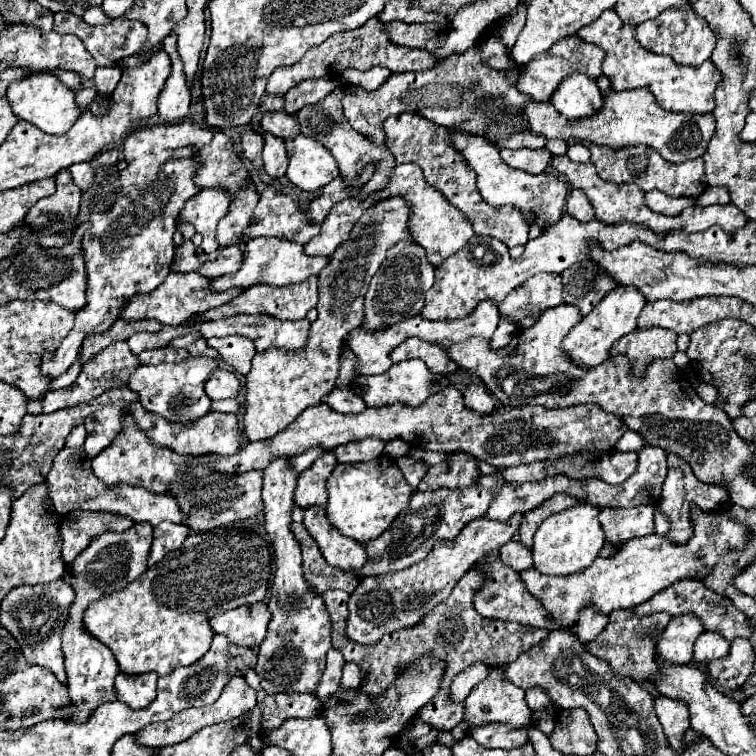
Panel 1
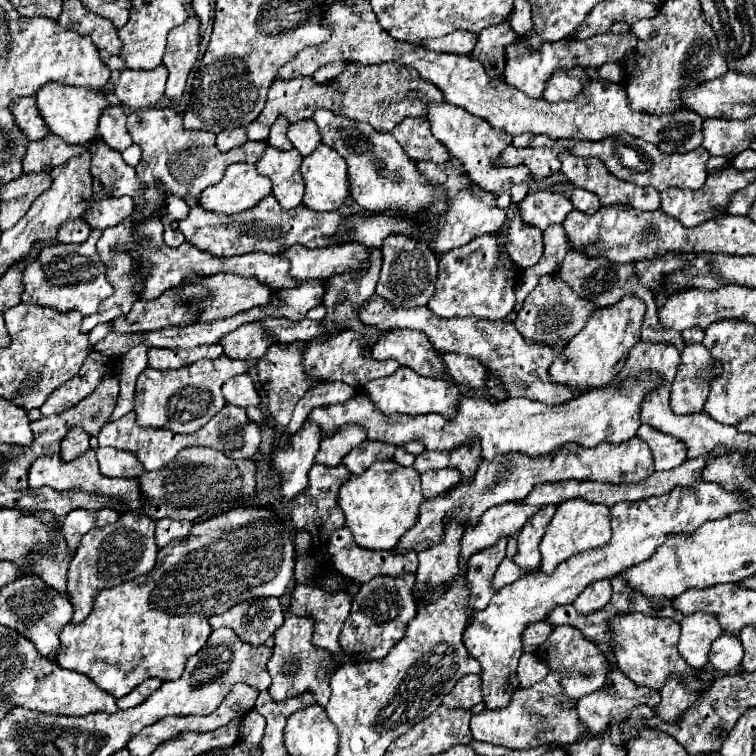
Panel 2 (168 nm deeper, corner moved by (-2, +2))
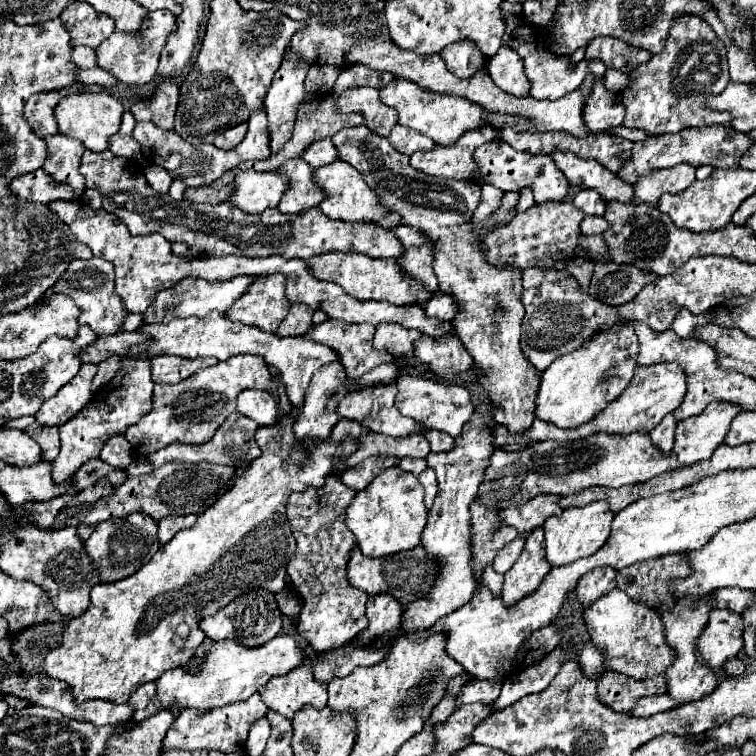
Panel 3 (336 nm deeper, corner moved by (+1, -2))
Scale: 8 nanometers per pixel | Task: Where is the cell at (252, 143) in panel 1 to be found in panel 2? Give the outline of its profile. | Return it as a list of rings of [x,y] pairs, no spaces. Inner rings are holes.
[[[268,147],[264,157],[256,163],[258,171],[272,179],[274,197],[284,209],[294,209],[302,205],[304,197],[304,181],[300,175],[300,161],[304,157],[296,151],[280,151]]]

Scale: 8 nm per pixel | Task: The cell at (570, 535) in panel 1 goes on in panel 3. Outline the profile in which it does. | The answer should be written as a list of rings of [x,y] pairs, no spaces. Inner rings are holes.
[[[595,501],[585,507],[567,507],[561,515],[551,515],[545,523],[545,559],[551,567],[569,565],[581,557],[589,557],[599,551],[611,533],[613,513],[605,501]]]

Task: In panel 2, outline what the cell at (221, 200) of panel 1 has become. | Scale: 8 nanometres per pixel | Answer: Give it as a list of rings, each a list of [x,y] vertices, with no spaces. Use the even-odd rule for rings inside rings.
[[[232,163],[220,183],[204,189],[200,205],[216,213],[238,213],[252,209],[268,195],[272,195],[272,183],[258,173],[256,165]]]

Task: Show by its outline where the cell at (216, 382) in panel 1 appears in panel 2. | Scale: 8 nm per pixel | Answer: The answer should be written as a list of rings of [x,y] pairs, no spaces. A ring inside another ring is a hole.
[[[236,375],[224,383],[224,399],[236,407],[260,407],[262,397],[248,375]]]

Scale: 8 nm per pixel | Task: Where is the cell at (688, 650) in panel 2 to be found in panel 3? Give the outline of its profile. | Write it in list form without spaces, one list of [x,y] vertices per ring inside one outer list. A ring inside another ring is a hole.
[[[713,609],[709,613],[709,619],[707,619],[703,633],[697,637],[697,643],[695,643],[697,661],[701,661],[709,669],[721,667],[723,661],[727,661],[729,657],[735,657],[741,651],[741,647],[743,647],[741,635],[743,635],[743,617],[737,617],[729,609]]]

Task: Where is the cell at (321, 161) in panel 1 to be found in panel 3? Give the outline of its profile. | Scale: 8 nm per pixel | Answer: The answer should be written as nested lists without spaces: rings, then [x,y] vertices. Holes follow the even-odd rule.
[[[333,161],[329,165],[323,165],[319,169],[315,169],[313,173],[313,183],[321,187],[323,191],[323,201],[319,203],[319,211],[323,215],[327,215],[329,219],[341,219],[341,221],[365,221],[365,223],[377,223],[385,229],[393,229],[399,225],[399,219],[395,213],[385,211],[379,201],[377,195],[367,187],[367,183],[363,181],[361,173],[357,169],[353,169],[349,163],[345,161]]]

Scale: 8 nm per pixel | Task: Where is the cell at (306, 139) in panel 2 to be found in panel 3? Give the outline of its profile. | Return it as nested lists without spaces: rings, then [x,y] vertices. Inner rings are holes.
[[[325,137],[325,139],[313,141],[309,147],[305,147],[301,159],[307,161],[311,167],[321,167],[321,165],[327,165],[329,161],[337,159],[337,149],[333,149],[331,139]]]

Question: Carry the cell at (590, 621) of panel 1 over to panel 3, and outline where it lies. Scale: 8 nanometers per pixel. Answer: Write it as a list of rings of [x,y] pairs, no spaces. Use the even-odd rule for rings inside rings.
[[[595,569],[595,573],[587,573],[581,577],[577,583],[577,599],[583,609],[593,605],[597,599],[607,595],[615,585],[613,585],[615,571],[613,569]]]

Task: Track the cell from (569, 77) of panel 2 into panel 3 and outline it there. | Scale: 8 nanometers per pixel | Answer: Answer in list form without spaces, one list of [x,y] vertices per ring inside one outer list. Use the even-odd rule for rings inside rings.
[[[503,1],[501,5],[503,9],[503,19],[507,23],[507,33],[505,33],[505,41],[503,45],[509,45],[513,49],[517,49],[517,53],[523,57],[525,61],[525,73],[531,81],[531,97],[537,97],[537,99],[547,99],[547,101],[555,101],[567,93],[571,93],[573,89],[577,89],[581,85],[581,81],[585,79],[587,73],[595,73],[597,77],[601,77],[605,73],[605,65],[601,65],[601,61],[581,61],[581,63],[571,63],[563,57],[557,57],[549,51],[545,39],[539,35],[537,37],[537,31],[535,27],[525,19],[523,15],[523,9],[521,5],[513,5],[509,1]],[[511,19],[517,19],[515,25],[511,23]]]

